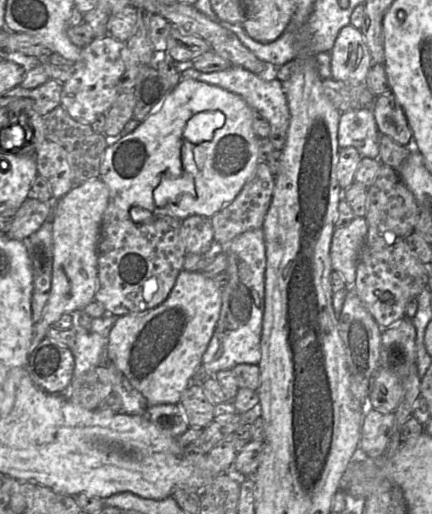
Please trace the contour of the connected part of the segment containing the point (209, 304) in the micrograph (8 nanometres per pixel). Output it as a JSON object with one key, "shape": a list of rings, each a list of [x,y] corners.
{"shape":[[[187,270],[180,271],[177,276],[175,285],[167,299],[157,307],[133,314],[120,316],[112,327],[107,337],[107,347],[105,350],[105,365],[108,367],[112,376],[113,392],[118,394],[122,402],[122,412],[131,415],[147,415],[147,410],[158,404],[179,404],[184,391],[190,386],[192,377],[196,369],[202,364],[202,357],[208,344],[213,336],[217,322],[220,317],[222,306],[222,290],[218,283],[202,272],[191,272]]]}

